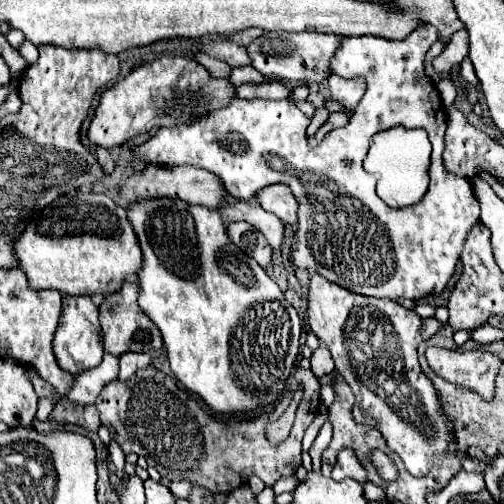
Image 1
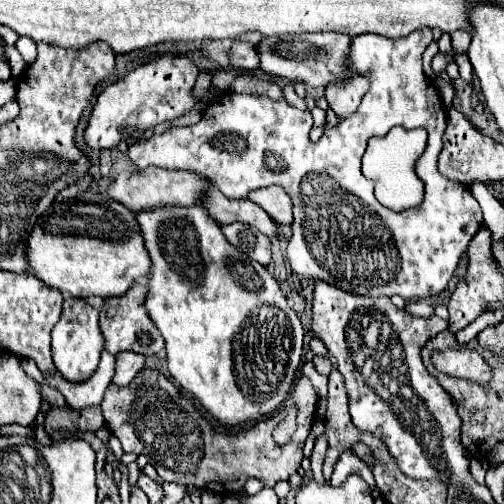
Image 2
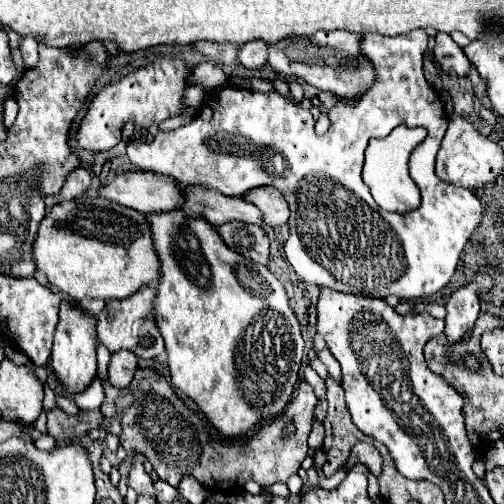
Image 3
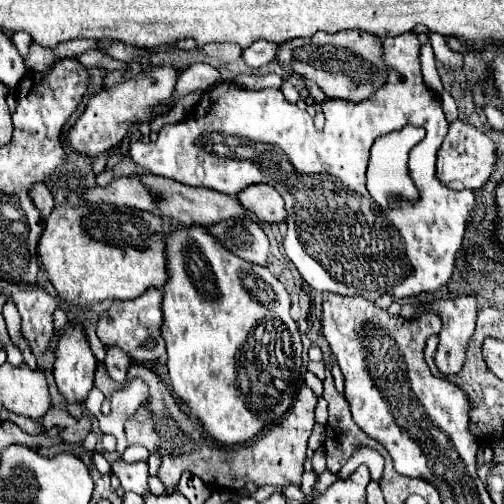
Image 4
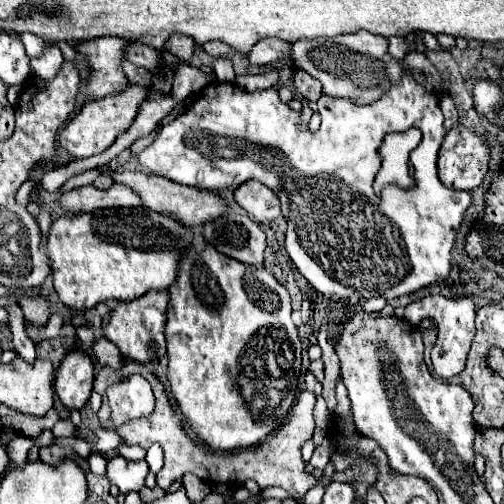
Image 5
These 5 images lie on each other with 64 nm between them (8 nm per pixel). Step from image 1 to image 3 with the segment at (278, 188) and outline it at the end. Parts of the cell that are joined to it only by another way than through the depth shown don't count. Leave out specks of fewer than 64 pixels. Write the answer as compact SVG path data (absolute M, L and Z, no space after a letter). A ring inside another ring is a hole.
M272 186L252 188L242 198L248 200L250 204L254 204L262 212L264 224L278 228L288 222L288 216L290 216L288 202L284 200L284 196L276 188L272 188Z

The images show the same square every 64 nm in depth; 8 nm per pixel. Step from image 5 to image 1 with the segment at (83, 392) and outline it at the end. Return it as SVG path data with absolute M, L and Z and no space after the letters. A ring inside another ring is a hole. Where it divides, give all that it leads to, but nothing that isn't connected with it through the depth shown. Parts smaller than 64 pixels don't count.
M64 296L62 318L56 328L52 348L54 348L58 366L72 376L78 376L90 368L96 368L102 362L102 356L104 356L102 330L98 322L98 308L92 304L90 296Z

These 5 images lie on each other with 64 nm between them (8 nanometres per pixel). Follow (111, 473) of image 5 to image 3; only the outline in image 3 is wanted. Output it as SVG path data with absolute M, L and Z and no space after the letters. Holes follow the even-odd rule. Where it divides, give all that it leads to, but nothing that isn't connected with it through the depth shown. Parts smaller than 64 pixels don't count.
M132 462L130 466L130 472L128 472L128 486L134 488L138 494L156 494L154 486L152 486L152 478L150 474L144 470L144 464L142 462Z

